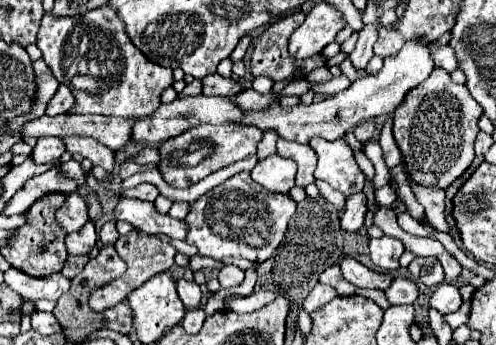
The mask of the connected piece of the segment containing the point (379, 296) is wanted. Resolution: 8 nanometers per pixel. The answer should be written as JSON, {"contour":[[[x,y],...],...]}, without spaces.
{"contour":[[[357,288],[355,295],[365,296],[366,298],[373,300],[376,304],[383,308],[383,310],[386,310],[390,306],[384,292],[380,290]]]}

